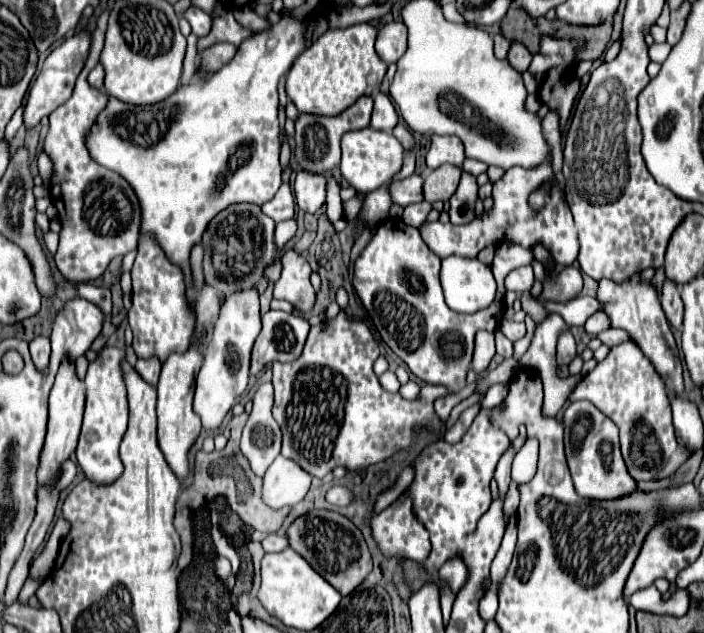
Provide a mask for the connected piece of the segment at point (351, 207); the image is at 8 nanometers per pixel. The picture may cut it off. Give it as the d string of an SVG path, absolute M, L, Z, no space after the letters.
M356 195L350 201L344 201L344 219L348 222L355 220L359 215L360 207L362 207L362 195Z

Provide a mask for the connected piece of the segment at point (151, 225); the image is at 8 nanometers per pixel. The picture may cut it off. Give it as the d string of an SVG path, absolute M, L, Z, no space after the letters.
M288 9L282 11L280 23L272 25L272 29L246 39L238 47L236 57L220 71L212 73L206 81L192 81L190 85L180 87L166 101L160 101L152 107L134 107L122 103L120 99L108 97L106 107L100 111L92 129L86 135L86 145L92 159L102 167L120 173L120 177L124 177L132 185L142 209L140 237L152 235L152 239L162 247L166 257L182 269L184 283L188 287L188 305L196 317L192 343L198 347L202 339L212 337L212 329L220 317L224 299L206 281L202 289L196 287L190 267L192 247L200 243L208 221L212 221L212 217L216 217L220 209L226 209L234 203L264 205L276 195L278 187L282 185L282 167L278 163L280 123L276 87L278 79L290 69L296 55L300 55L302 49L308 47L306 39L302 37L302 21L286 17L286 11Z

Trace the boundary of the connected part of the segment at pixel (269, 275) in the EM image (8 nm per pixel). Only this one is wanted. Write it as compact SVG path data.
M276 249L276 261L272 261L272 265L268 265L268 269L264 269L264 279L268 281L276 281L280 277L282 265L280 265L280 251Z

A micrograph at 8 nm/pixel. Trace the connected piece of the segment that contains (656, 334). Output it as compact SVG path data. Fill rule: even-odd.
M634 275L630 281L616 285L610 279L602 279L598 283L598 299L606 303L604 311L608 313L612 327L626 329L636 345L642 349L642 353L652 361L656 371L666 379L666 389L668 393L680 395L684 385L682 385L682 363L678 357L678 347L674 341L674 335L670 331L668 319L664 317L664 311L660 307L660 299L656 289L650 283L640 283L640 277Z

